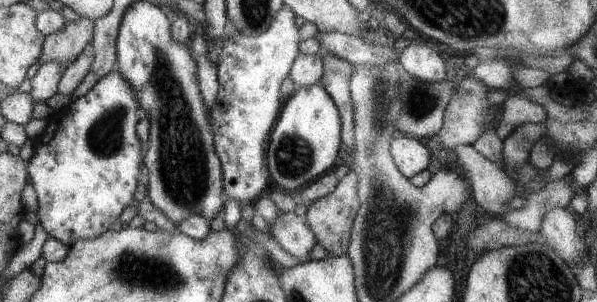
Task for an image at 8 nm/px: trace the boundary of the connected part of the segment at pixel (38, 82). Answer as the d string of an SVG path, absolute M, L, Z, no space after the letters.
M52 60L40 66L36 76L31 80L32 90L29 93L36 103L46 103L46 100L56 95L61 76L70 64L72 62L60 64L56 60Z

